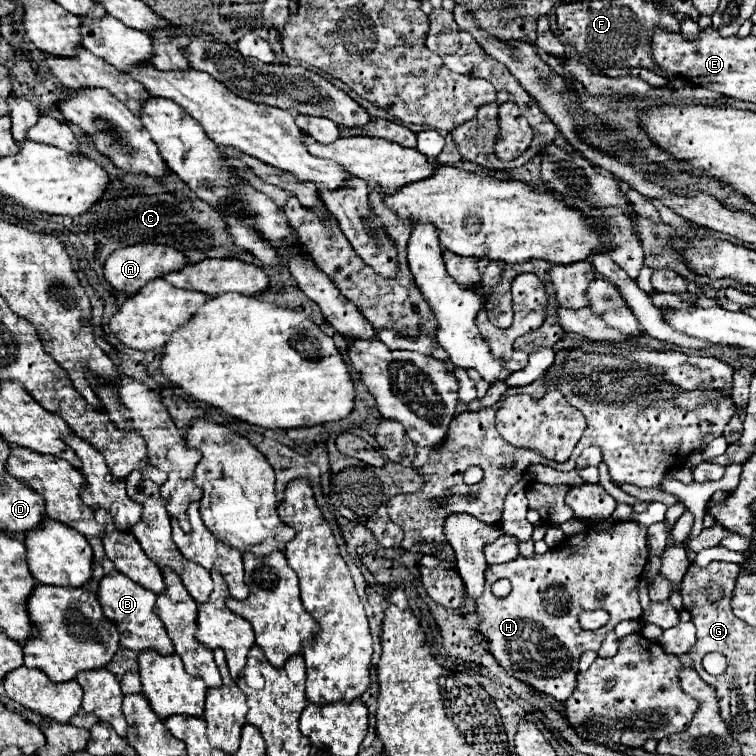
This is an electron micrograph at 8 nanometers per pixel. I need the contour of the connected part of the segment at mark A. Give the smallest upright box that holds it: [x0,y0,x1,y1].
[104,244,188,294]

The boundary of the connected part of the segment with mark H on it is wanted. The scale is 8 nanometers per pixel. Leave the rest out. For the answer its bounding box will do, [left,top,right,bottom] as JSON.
[476,520,648,700]

